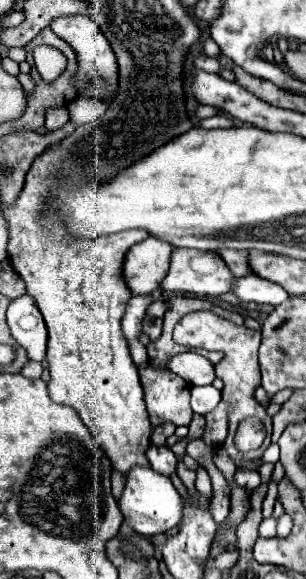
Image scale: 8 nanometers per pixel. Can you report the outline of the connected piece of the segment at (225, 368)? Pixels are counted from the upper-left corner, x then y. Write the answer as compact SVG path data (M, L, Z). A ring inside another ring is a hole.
M192 312L188 316L184 316L176 328L174 328L174 342L182 344L182 346L189 346L191 348L208 346L210 350L220 350L224 352L224 358L214 366L216 368L216 376L224 382L222 388L222 400L226 400L230 404L228 410L228 438L224 440L222 448L226 450L226 454L230 456L230 460L242 468L244 462L252 462L256 458L262 456L260 450L250 452L250 454L242 454L234 448L232 438L236 434L238 424L246 418L246 416L258 416L264 422L266 437L262 444L262 451L264 451L271 444L272 436L272 418L266 414L266 408L262 404L256 402L254 398L254 390L260 386L260 368L258 368L258 346L260 346L260 332L250 330L246 326L236 326L230 320L224 320L220 316L216 316L214 312Z

